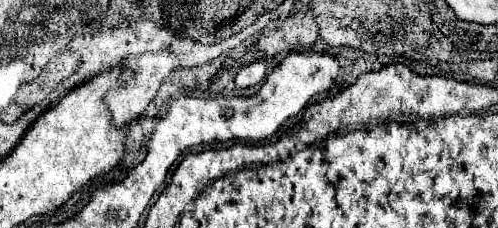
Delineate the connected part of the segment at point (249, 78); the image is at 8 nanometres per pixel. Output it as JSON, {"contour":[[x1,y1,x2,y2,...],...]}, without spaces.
{"contour":[[258,59,258,61,254,61,254,63,244,65,244,67,236,73,234,83,236,83,236,87,252,87,252,85,260,83,260,81,266,77,266,73,268,73,266,63,264,63,262,59]]}

